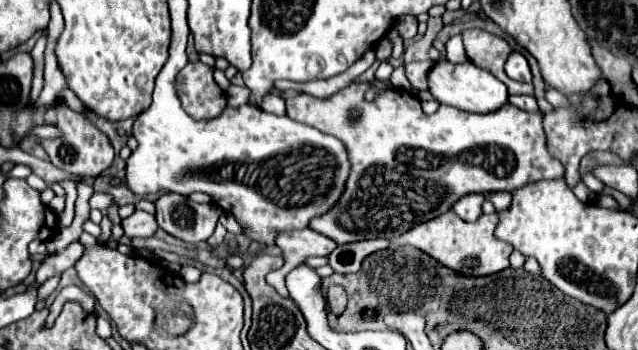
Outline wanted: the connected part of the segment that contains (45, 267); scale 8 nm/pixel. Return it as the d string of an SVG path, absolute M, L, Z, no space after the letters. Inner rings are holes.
M75 241L67 246L61 253L45 257L37 269L37 281L43 283L47 279L58 273L63 273L66 269L74 266L80 259L84 251L80 241Z

